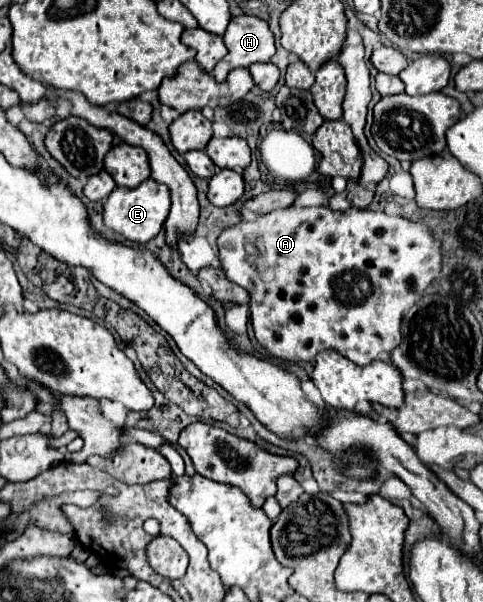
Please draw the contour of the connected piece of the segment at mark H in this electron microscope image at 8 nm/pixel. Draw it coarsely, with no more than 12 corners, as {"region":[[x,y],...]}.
{"region":[[232,17],[222,39],[228,55],[212,71],[268,63],[274,35],[258,17]]}

